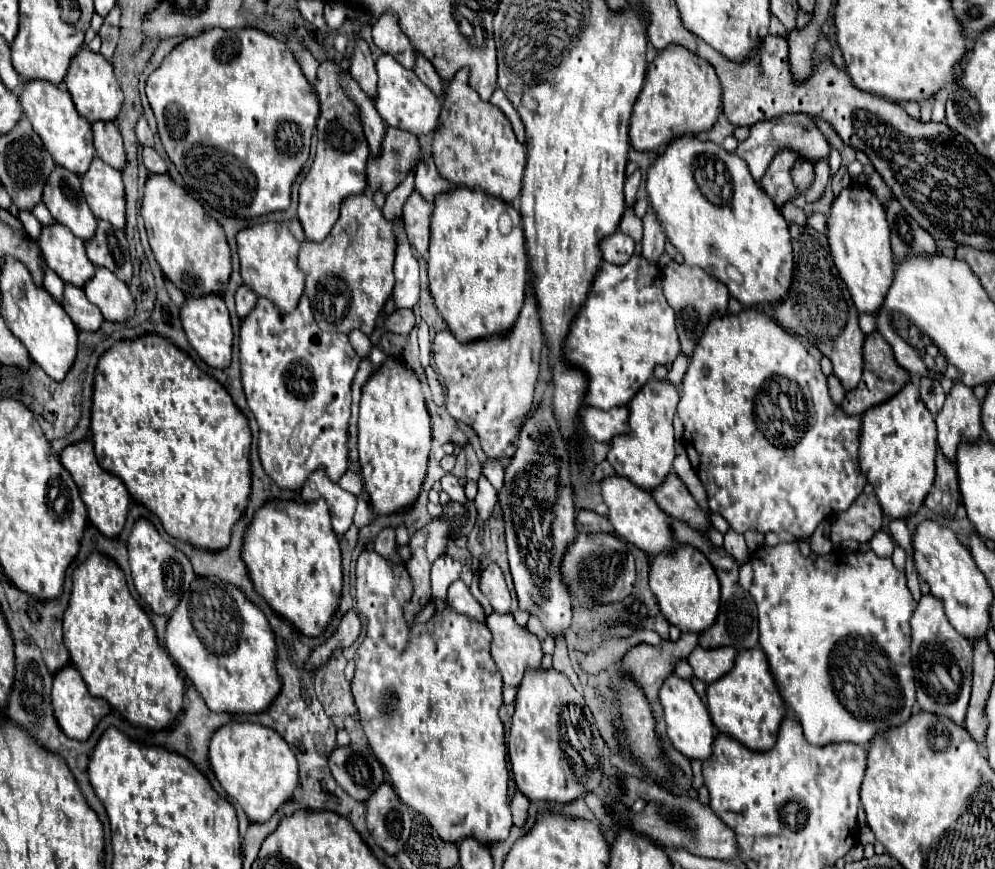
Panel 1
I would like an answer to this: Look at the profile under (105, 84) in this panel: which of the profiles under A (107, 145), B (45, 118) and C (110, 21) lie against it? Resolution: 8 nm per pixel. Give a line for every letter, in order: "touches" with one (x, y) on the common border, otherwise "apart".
A: touches (104, 121)
B: touches (75, 106)
C: touches (104, 56)

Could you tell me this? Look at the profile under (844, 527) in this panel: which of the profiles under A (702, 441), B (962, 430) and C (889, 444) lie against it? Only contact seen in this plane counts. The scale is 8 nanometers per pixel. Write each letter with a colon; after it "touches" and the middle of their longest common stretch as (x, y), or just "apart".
A: touches (848, 507)
B: apart
C: touches (879, 505)

